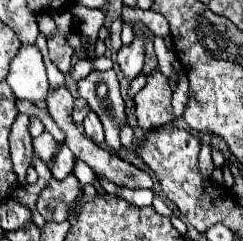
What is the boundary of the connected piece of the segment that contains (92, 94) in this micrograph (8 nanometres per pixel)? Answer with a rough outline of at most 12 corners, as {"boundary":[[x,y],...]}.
{"boundary":[[88,75],[78,93],[120,149],[126,107],[116,75]]}

